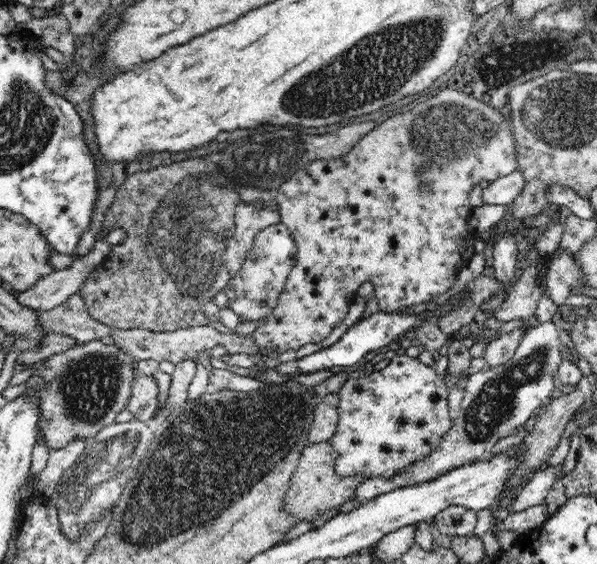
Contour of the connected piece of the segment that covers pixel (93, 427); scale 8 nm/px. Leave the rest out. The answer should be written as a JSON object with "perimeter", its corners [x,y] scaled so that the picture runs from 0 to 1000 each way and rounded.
{"perimeter":[[[168,599],[132,606],[116,603],[111,621],[101,621],[97,628],[82,631],[65,649],[47,645],[42,654],[57,652],[57,663],[70,672],[64,688],[50,688],[39,704],[60,704],[64,718],[64,755],[60,755],[60,787],[72,787],[80,801],[107,794],[119,780],[154,780],[173,759],[194,750],[194,736],[211,725],[221,702],[221,684],[233,667],[228,665],[226,635],[208,624],[193,606],[189,610],[171,608]]]}

